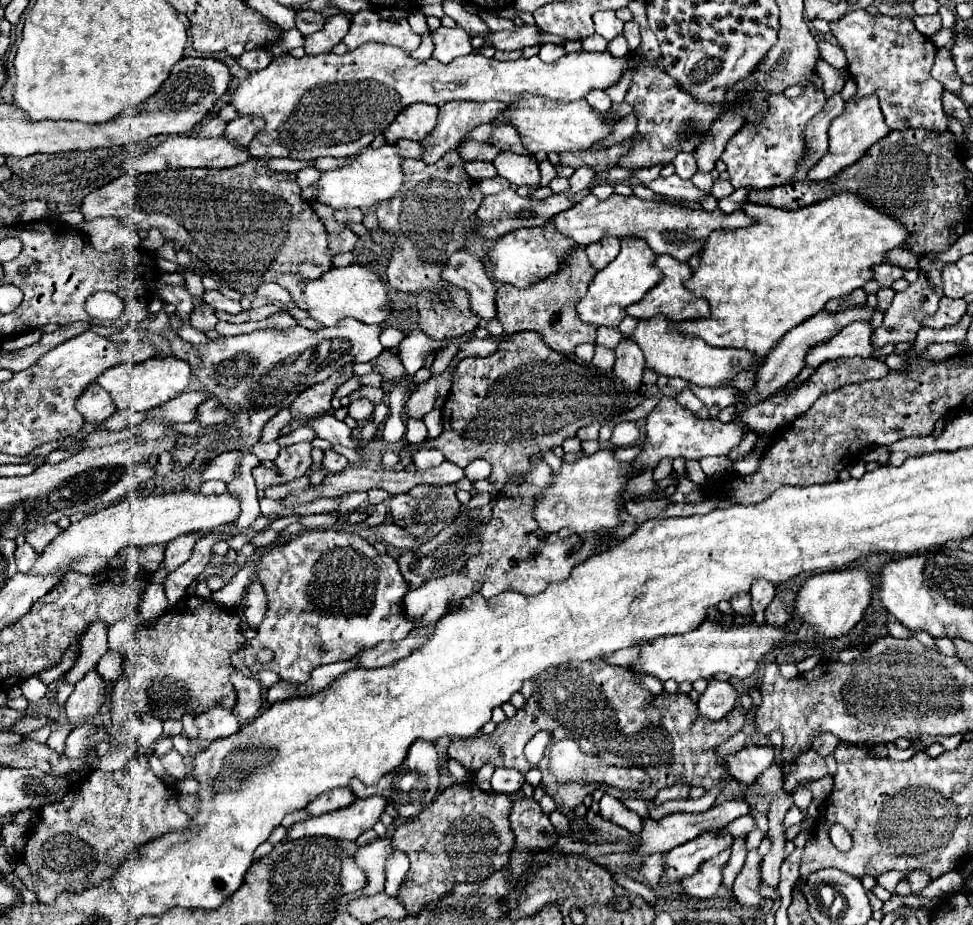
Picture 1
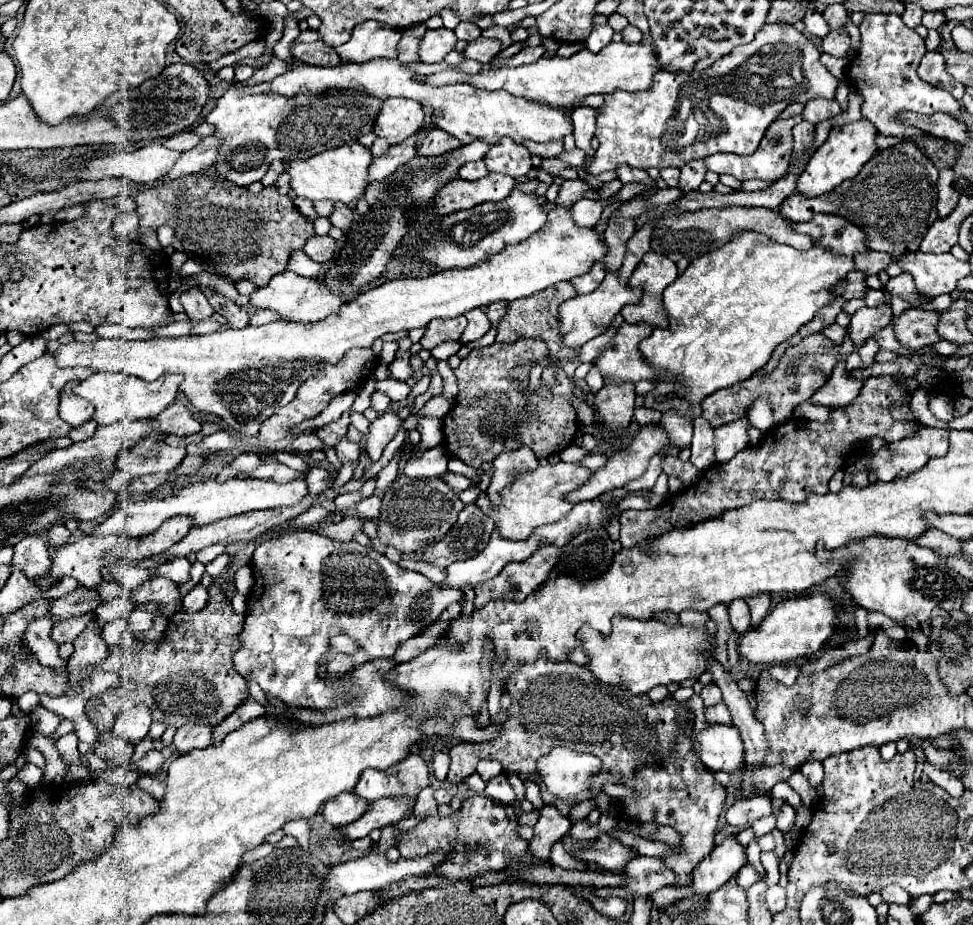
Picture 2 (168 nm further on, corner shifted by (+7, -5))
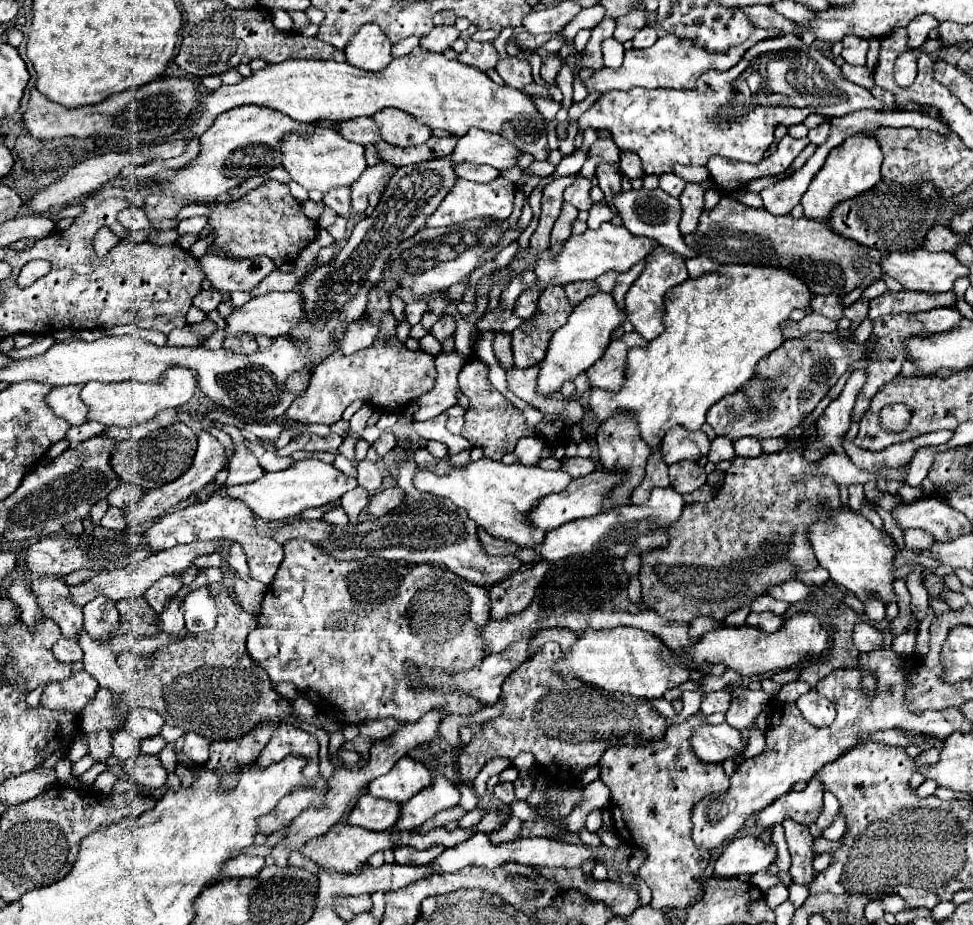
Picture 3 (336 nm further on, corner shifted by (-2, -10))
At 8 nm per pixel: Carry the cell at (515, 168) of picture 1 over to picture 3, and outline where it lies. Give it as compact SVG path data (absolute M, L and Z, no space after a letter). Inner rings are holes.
M470 129L464 137L458 139L458 145L450 157L456 163L486 163L498 171L504 171L514 167L520 155L522 151L518 151L514 143L502 139L502 135L490 135L486 131Z

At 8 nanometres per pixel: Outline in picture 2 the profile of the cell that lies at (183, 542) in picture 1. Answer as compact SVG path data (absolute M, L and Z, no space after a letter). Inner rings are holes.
M153 578L145 586L137 588L133 592L133 600L157 604L159 610L165 610L167 618L171 618L175 612L181 610L179 586L173 584L173 582L169 582L167 578Z

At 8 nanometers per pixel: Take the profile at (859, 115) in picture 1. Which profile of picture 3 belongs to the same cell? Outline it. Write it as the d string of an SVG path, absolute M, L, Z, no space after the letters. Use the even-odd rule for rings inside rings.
M852 135L848 137L842 145L830 151L826 163L822 169L814 175L808 191L802 195L802 207L804 207L804 217L808 219L820 219L824 221L834 205L840 201L852 199L862 191L868 191L874 187L882 177L880 177L880 165L882 165L882 151L878 147L878 141L870 135Z

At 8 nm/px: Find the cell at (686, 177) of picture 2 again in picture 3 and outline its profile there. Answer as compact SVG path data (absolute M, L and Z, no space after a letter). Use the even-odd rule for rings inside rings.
M686 183L686 189L680 195L680 203L682 203L682 219L680 219L680 233L688 235L692 231L696 231L698 225L698 217L704 209L704 187L700 183Z

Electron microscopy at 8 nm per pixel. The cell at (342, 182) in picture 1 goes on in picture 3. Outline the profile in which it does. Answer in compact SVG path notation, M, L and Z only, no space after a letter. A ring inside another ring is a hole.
M316 131L308 139L304 139L302 135L286 135L286 139L282 141L282 153L282 165L290 173L292 181L308 191L316 189L320 193L326 193L334 187L352 187L368 167L364 159L364 147L342 139L342 135L338 135L336 131Z

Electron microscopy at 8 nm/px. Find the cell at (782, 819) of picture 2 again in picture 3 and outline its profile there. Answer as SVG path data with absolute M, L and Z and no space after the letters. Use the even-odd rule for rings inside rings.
M784 819L782 827L786 831L786 843L792 855L790 875L794 883L808 885L814 879L812 871L812 835L806 825L794 823L794 819Z

